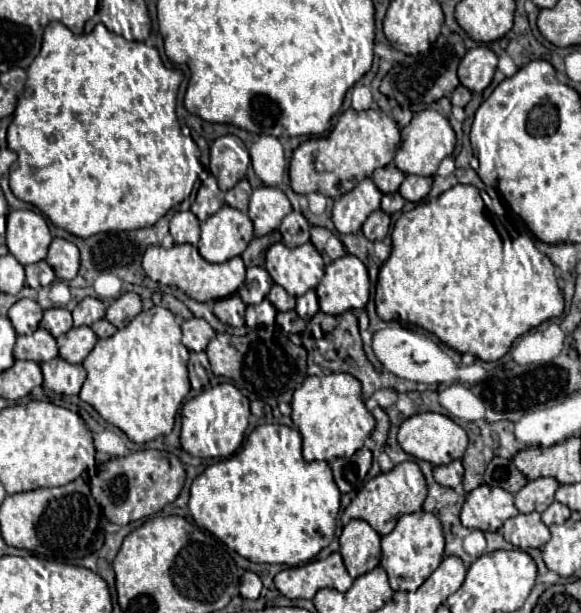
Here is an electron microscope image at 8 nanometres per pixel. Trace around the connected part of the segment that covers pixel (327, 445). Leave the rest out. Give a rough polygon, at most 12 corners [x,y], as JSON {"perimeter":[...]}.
{"perimeter":[[349,373],[307,377],[291,419],[305,461],[351,457],[375,429]]}

